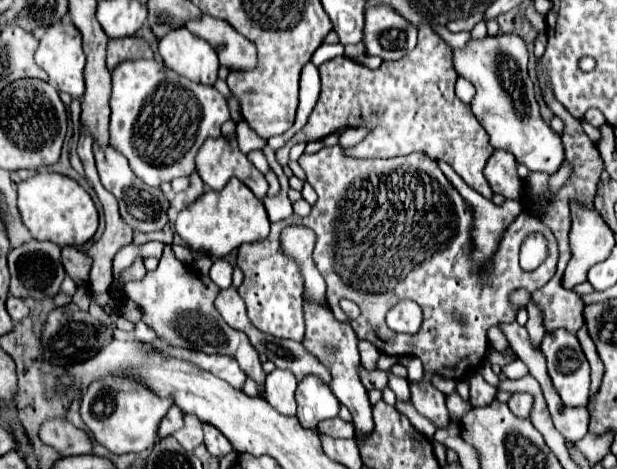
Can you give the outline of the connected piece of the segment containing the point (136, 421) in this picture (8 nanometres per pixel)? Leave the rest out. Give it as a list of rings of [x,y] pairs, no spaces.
[[[107,377],[95,385],[91,385],[81,397],[81,419],[103,447],[111,453],[139,453],[151,449],[157,437],[157,427],[171,401],[155,397],[155,393],[147,393],[143,385],[135,385],[127,381],[127,377]]]

